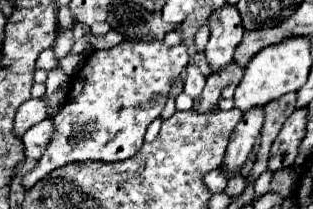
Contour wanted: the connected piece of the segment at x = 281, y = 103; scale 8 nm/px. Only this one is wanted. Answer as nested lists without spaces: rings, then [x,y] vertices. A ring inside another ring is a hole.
[[[288,93],[278,97],[274,103],[264,107],[264,127],[262,127],[262,137],[260,137],[260,151],[258,151],[258,159],[248,175],[248,181],[254,183],[268,167],[268,157],[270,157],[270,145],[274,143],[276,135],[280,133],[284,121],[288,119],[288,115],[296,109],[296,93]]]

